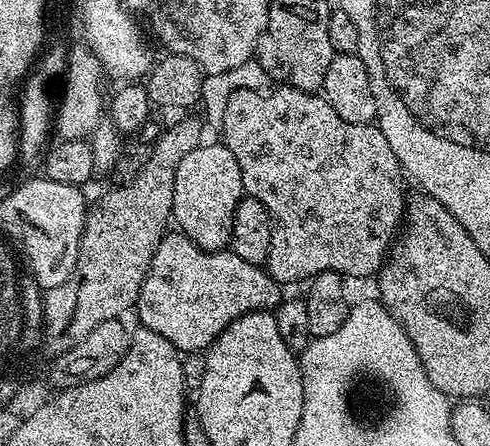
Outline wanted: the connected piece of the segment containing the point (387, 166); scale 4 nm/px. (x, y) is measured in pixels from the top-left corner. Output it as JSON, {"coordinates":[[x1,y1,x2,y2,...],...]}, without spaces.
{"coordinates":[[278,84,275,90,237,90,228,96,228,104,224,104,224,120,222,121,221,141,236,156,236,164,240,164,242,173,242,189,247,195,260,204,269,212,272,222,270,232,270,251,266,257,265,269,279,282,298,282,315,278,320,272,334,270,343,276,351,274,354,278,362,278,365,274,373,275,381,267,392,243,395,241,396,233,400,228,400,221,404,216,404,197,402,198,402,182,404,183,404,171,398,165,388,140,384,140,384,132,374,124,352,124,348,120,340,120,336,116,336,108,326,102,321,93,309,94,298,90,295,86]]}

